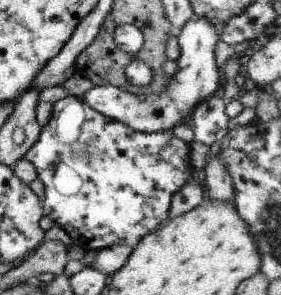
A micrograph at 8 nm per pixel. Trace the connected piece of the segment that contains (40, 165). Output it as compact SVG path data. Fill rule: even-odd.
M66 96L53 103L53 110L50 121L41 128L38 141L30 148L24 158L34 164L37 177L46 185L43 212L48 215L56 225L59 225L70 236L72 244L84 248L86 251L100 251L112 246L128 246L134 249L138 242L150 232L166 222L170 217L171 199L174 193L190 180L196 180L196 173L191 167L189 159L189 144L179 139L172 131L144 133L130 129L122 122L114 121L92 109L86 100L78 96Z

